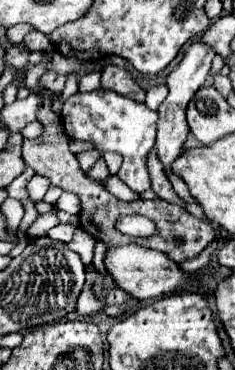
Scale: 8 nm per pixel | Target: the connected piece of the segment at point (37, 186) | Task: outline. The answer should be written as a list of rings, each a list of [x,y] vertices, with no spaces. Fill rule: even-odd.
[[[34,175],[34,177],[28,181],[28,185],[26,185],[26,191],[28,191],[30,201],[32,201],[32,203],[38,203],[40,199],[44,199],[48,187],[50,187],[50,183],[48,183],[44,177]]]

